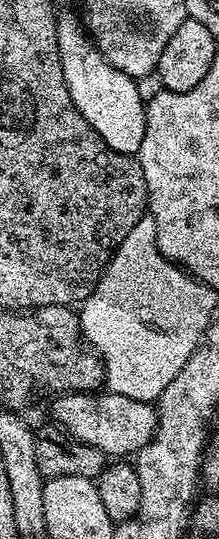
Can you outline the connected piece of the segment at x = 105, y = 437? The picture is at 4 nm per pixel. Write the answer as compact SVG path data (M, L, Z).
M65 391L54 397L57 398L53 401L52 420L74 441L87 443L113 459L132 458L157 429L156 408L147 401L127 399L127 395L108 391Z

